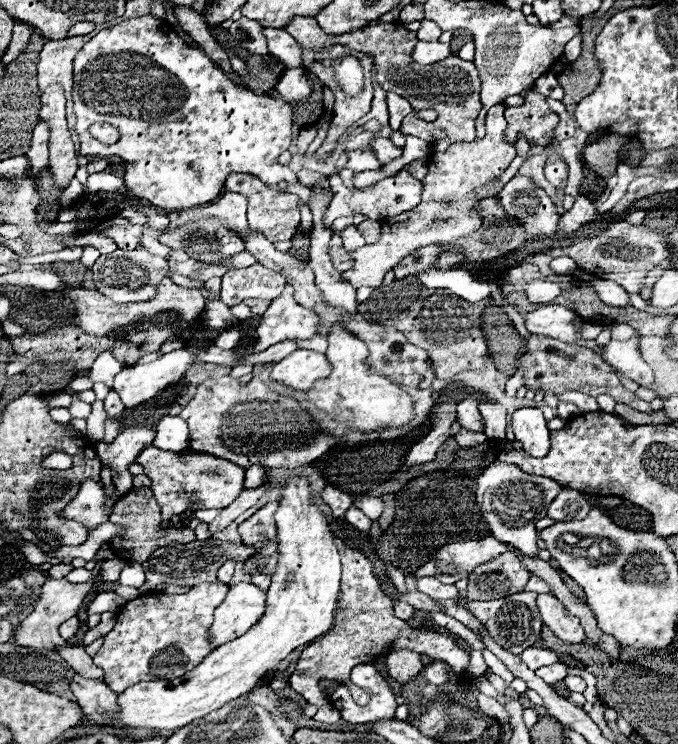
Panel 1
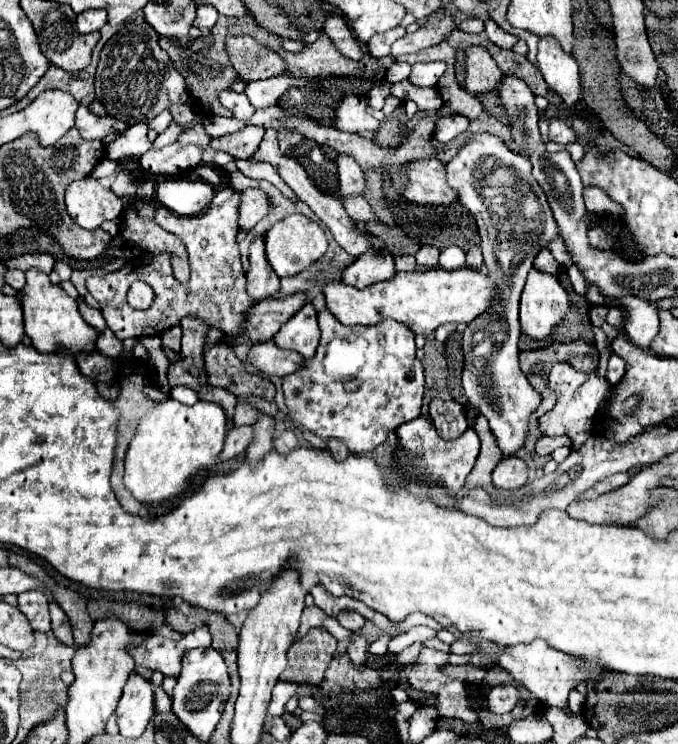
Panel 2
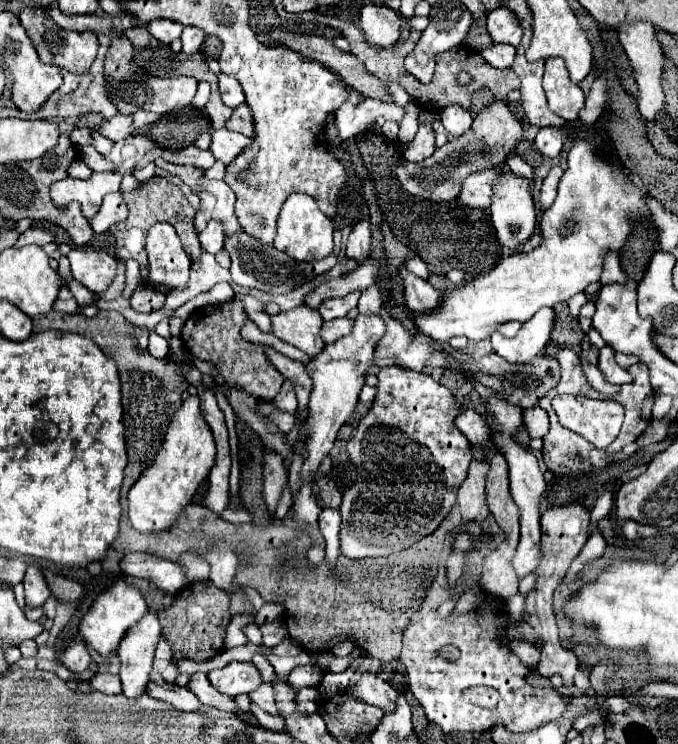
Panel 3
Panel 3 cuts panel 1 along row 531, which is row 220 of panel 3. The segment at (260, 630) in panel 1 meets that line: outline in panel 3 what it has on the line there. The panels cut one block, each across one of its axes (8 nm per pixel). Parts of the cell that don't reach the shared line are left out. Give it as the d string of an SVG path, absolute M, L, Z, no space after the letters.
M292 194L286 198L280 216L278 216L278 234L274 240L274 248L288 254L296 262L312 262L322 260L332 254L332 232L334 226L330 218L318 210L316 202L306 194Z

